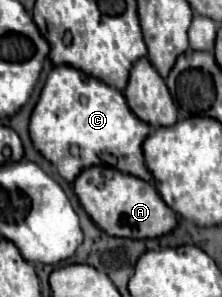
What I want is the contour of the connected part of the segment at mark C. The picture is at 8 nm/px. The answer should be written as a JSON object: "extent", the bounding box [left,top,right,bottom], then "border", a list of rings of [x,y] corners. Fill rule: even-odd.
{"extent":[30,66,154,182],"border":[[[72,66],[52,68],[30,118],[30,138],[34,148],[56,166],[58,174],[66,182],[74,182],[74,178],[86,166],[98,164],[112,166],[146,182],[154,182],[142,154],[142,142],[146,140],[148,132],[150,126],[134,116],[120,90]],[[72,146],[80,148],[78,158],[72,156]]]}

